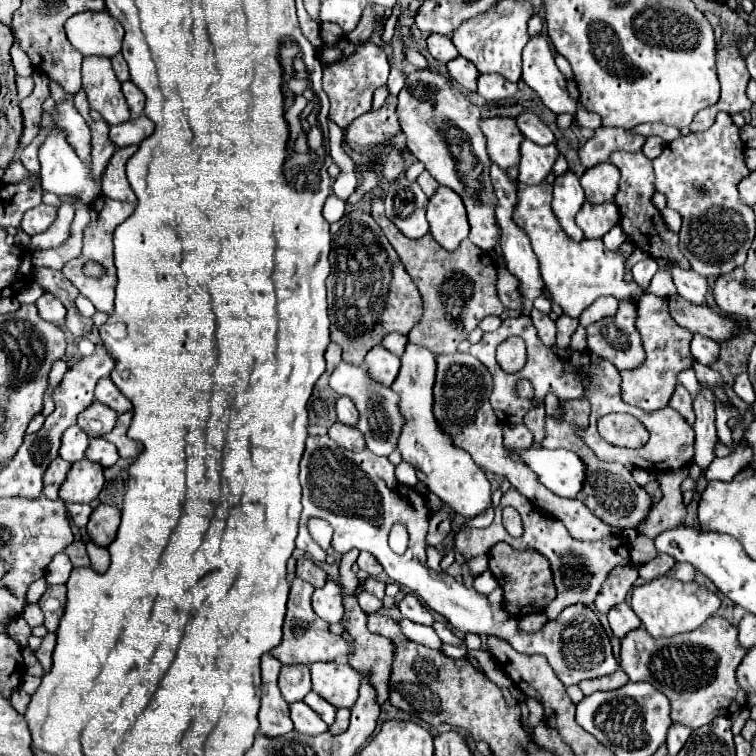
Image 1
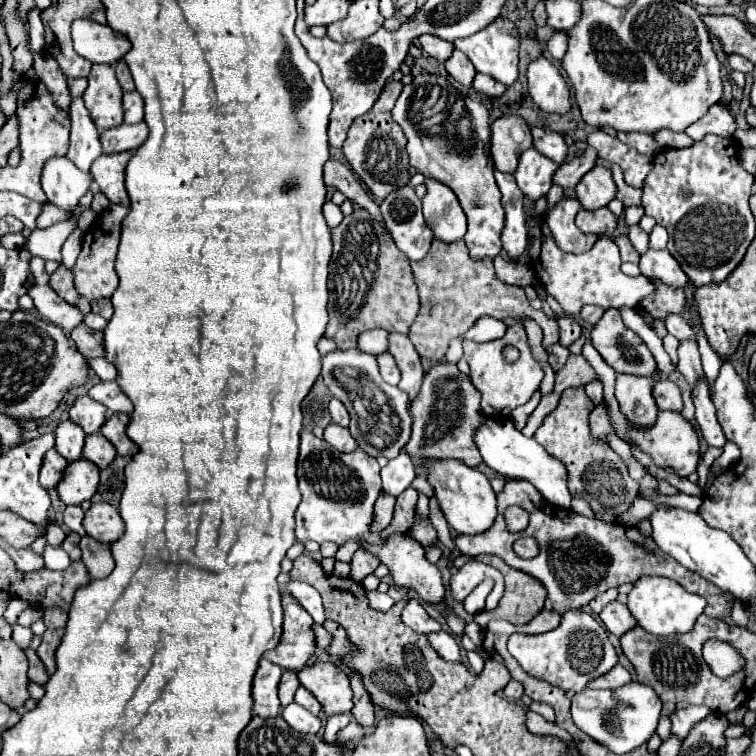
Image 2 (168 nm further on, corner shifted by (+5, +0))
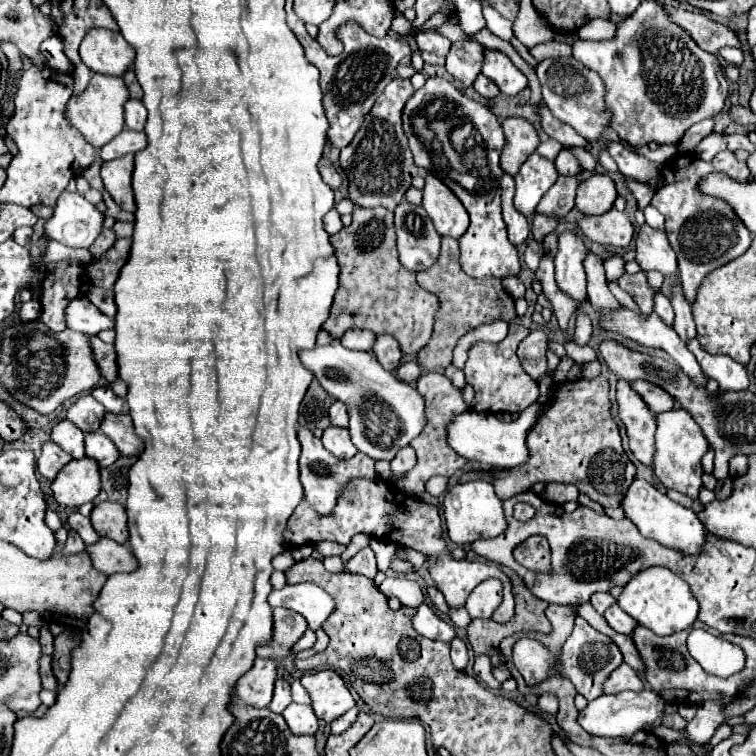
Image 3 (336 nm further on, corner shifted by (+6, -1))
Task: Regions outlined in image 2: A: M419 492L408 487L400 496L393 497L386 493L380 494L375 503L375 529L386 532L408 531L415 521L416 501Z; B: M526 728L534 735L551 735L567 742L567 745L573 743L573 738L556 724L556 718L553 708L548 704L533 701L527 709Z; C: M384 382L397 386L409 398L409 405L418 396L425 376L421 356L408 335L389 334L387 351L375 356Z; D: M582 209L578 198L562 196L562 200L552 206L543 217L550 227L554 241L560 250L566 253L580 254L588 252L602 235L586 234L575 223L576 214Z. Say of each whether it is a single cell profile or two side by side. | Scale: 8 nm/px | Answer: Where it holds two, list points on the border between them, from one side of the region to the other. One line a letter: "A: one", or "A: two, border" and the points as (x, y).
A: two, border (396, 497), (391, 522), (386, 527), (386, 530)
B: two, border (529, 709), (539, 713), (548, 721), (555, 723)
C: two, border (386, 351), (394, 358), (400, 373), (397, 385)
D: one

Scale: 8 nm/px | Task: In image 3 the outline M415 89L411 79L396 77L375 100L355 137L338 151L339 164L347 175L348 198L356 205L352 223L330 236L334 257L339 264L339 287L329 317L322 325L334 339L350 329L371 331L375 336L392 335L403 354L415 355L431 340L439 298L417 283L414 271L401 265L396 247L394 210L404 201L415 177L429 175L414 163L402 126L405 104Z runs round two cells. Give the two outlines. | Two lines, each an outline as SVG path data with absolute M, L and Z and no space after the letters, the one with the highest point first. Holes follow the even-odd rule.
M393 79L375 100L349 145L338 151L338 162L348 179L348 198L353 205L362 208L383 207L394 212L398 203L404 201L406 191L412 187L413 178L429 175L428 170L414 163L402 126L403 109L413 92L415 89L411 79Z
M355 206L352 223L330 236L339 264L339 287L329 317L322 325L334 339L350 329L371 331L375 336L392 335L403 354L415 355L431 340L439 298L417 283L414 271L401 265L396 247L394 212L383 207Z

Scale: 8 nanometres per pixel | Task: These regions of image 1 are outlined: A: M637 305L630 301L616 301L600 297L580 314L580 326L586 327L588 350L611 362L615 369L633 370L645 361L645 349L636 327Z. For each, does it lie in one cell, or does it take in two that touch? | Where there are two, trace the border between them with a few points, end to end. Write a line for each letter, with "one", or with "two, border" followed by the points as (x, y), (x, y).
A: two, border (618, 301), (617, 311), (613, 315), (602, 317), (586, 327)

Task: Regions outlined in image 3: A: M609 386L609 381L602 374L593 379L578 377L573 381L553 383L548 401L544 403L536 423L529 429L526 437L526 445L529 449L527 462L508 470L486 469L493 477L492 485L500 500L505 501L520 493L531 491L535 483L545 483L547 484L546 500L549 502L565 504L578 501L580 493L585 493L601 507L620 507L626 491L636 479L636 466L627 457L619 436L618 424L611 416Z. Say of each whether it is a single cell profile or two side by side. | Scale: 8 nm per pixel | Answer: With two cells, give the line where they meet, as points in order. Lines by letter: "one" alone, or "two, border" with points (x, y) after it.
A: two, border (547, 484), (551, 481), (568, 482), (580, 492)

